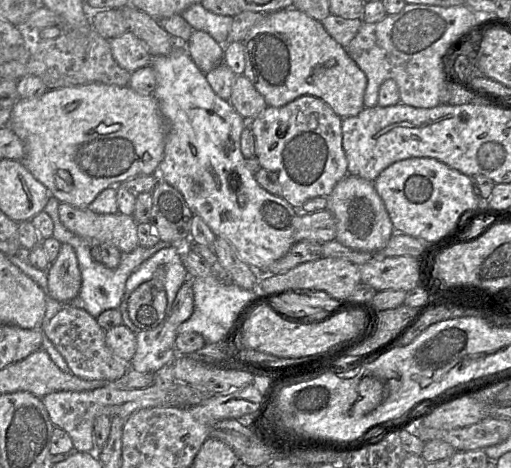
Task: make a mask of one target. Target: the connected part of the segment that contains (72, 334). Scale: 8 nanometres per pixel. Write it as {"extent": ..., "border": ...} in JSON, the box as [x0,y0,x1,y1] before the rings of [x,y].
{"extent":[43,306,130,380],"border":[[[65,306],[43,327],[44,335],[67,362],[70,372],[91,380],[119,380],[130,369],[130,362],[114,355],[105,342],[106,330],[86,310]]]}

